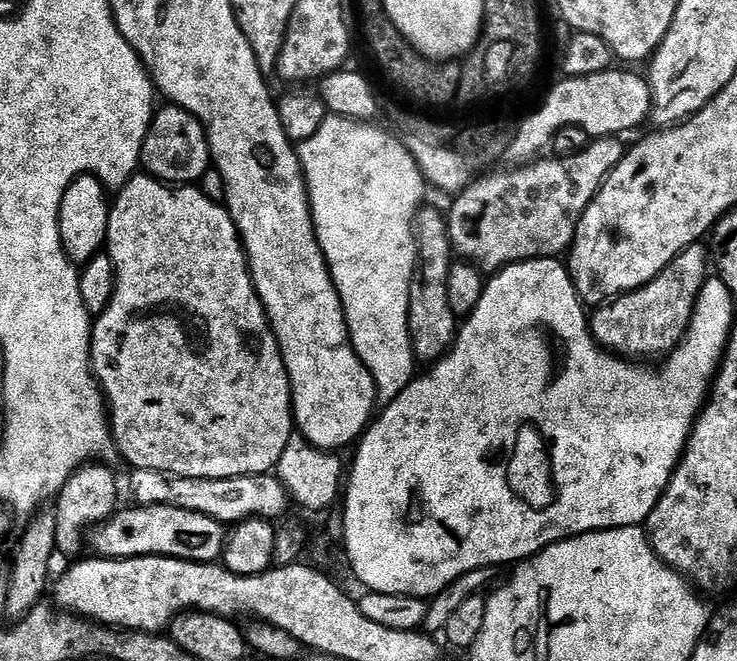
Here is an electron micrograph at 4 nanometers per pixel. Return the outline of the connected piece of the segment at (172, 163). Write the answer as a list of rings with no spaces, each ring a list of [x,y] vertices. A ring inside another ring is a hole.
[[[169,103],[152,117],[152,125],[142,146],[140,163],[147,175],[163,180],[169,186],[192,186],[200,182],[212,164],[208,134],[202,122],[185,108]]]

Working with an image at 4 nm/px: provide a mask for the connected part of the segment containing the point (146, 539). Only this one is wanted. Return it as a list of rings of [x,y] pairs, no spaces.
[[[161,504],[153,508],[131,507],[125,512],[115,511],[104,523],[91,529],[90,540],[92,536],[92,548],[96,551],[93,553],[97,557],[129,560],[135,556],[169,556],[199,564],[210,564],[223,557],[226,528],[214,518]]]

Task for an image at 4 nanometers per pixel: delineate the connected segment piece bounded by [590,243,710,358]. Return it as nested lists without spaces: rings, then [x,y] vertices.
[[[703,243],[691,244],[658,273],[649,284],[605,302],[591,313],[592,339],[601,349],[620,358],[660,356],[664,358],[680,343],[688,330],[696,299],[710,276],[710,252]]]

